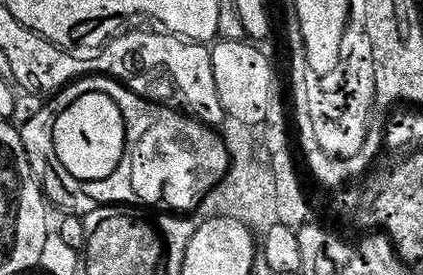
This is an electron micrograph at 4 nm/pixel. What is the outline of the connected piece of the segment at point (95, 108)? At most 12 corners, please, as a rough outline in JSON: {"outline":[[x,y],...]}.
{"outline":[[106,93],[74,99],[54,122],[60,165],[77,180],[126,156]]}

